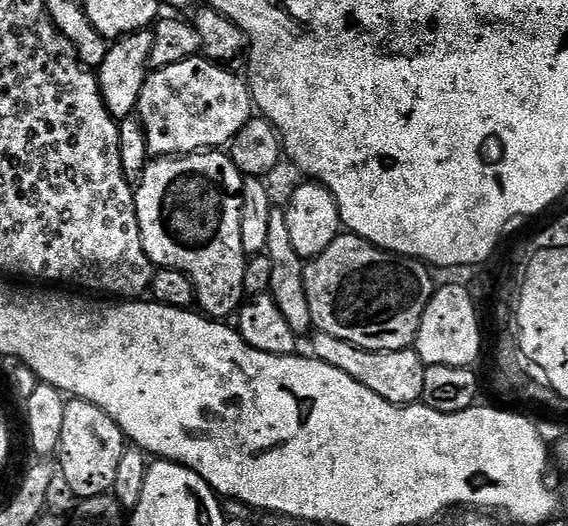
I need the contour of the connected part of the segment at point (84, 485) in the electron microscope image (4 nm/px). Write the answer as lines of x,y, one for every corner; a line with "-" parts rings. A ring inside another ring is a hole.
73,398
66,400
64,426
58,439
56,464
60,469
61,479
62,476
66,479
67,486
78,498
105,496
113,489
116,470
127,447
128,441
122,435
120,426
116,426
116,422
112,422
112,418
108,418
108,414
100,410
100,406
92,406
92,402

